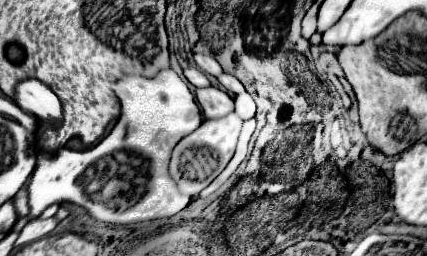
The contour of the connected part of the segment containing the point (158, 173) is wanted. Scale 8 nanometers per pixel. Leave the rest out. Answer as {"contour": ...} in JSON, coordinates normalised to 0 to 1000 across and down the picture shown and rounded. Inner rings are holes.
{"contour":[[[375,273],[361,305],[337,305],[337,297],[290,297],[272,320],[272,375],[286,406],[286,445],[272,477],[272,492],[262,500],[262,516],[253,531],[244,531],[225,570],[206,578],[206,586],[159,586],[159,578],[141,578],[126,602],[103,602],[89,594],[84,609],[84,656],[75,672],[75,695],[66,711],[66,773],[70,773],[70,852],[84,852],[98,836],[98,820],[126,789],[145,797],[145,789],[169,789],[169,797],[187,797],[197,805],[215,852],[234,859],[234,867],[258,867],[258,875],[314,875],[314,867],[342,867],[342,859],[365,859],[365,852],[398,852],[407,836],[417,836],[422,820],[431,820],[445,797],[445,773],[417,750],[412,711],[398,695],[393,680],[393,633],[398,633],[398,602],[403,578],[445,516],[454,516],[468,484],[473,484],[473,445],[468,422],[454,391],[454,367],[445,359],[440,328],[403,273]],[[281,688],[290,688],[295,727],[286,727],[286,758],[295,773],[295,797],[267,797],[267,781],[258,773],[258,789],[234,781],[234,750],[239,734],[258,711],[258,703],[281,703]]]}

